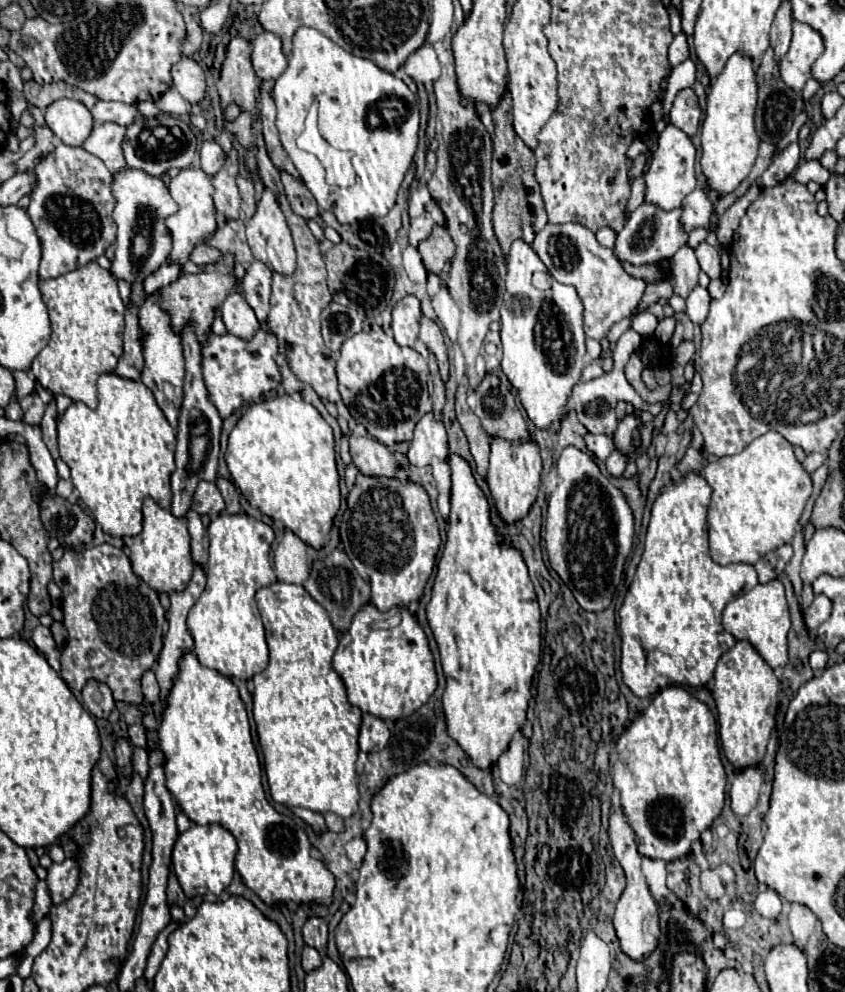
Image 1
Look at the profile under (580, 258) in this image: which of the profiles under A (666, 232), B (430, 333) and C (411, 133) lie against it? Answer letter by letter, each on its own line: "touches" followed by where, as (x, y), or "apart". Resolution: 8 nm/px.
A: touches (616, 256)
B: apart
C: apart

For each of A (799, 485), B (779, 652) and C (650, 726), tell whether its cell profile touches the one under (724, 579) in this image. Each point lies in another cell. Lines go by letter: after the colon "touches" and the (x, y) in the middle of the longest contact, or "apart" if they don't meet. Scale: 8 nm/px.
A: touches (707, 530)
B: touches (725, 607)
C: touches (672, 686)

